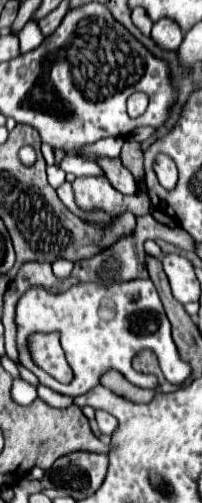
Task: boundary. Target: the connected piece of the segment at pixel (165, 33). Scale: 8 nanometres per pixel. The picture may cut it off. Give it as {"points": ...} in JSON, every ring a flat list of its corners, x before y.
{"points":[[162,18,154,24,152,28,152,40,156,42,156,46,160,46,162,50,176,50,182,42,182,30,180,26,174,22,174,20,168,20,168,18]]}

